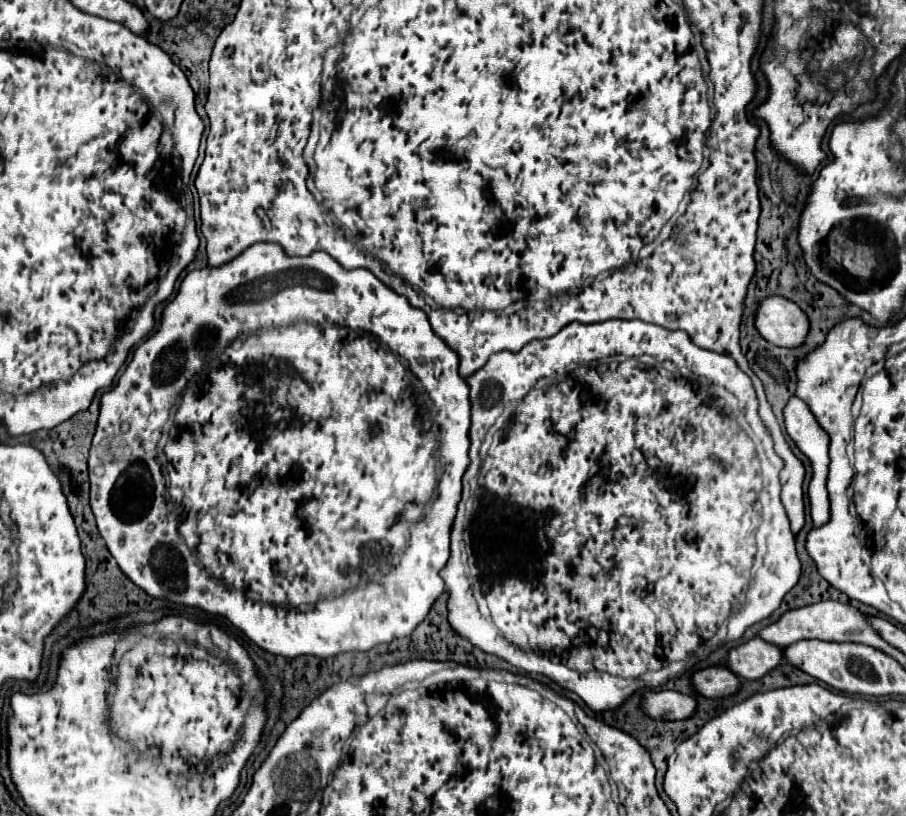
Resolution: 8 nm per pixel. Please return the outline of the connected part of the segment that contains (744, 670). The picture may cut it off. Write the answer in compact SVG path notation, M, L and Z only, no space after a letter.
M755 637L739 647L733 647L727 655L725 667L739 679L761 679L767 671L781 663L781 651L783 649Z

